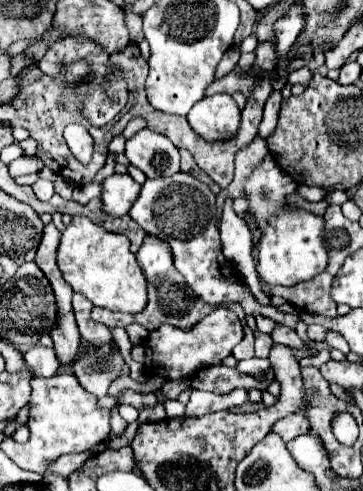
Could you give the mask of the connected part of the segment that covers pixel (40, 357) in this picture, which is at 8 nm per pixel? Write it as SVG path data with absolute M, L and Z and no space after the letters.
M35 344L25 352L25 362L29 364L29 368L33 368L33 372L37 372L37 376L53 376L61 366L55 348L41 344Z

